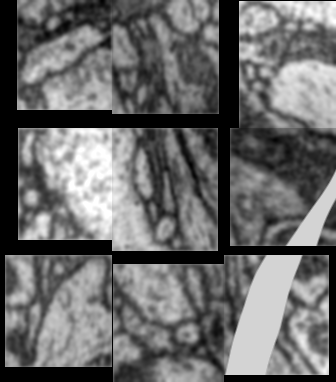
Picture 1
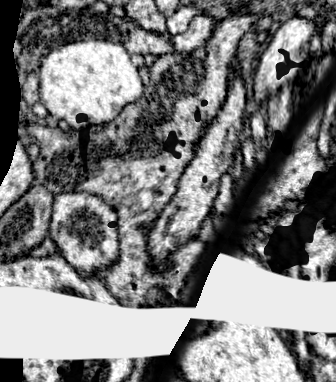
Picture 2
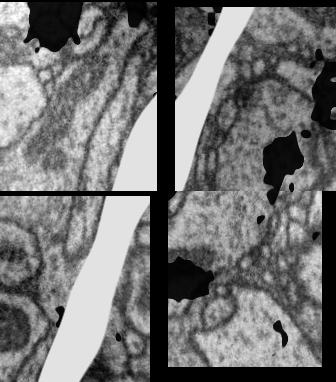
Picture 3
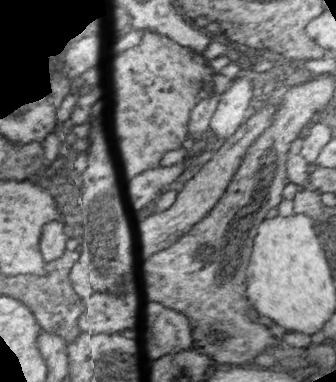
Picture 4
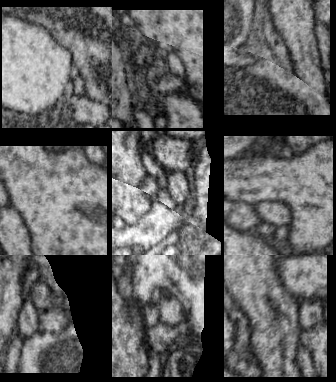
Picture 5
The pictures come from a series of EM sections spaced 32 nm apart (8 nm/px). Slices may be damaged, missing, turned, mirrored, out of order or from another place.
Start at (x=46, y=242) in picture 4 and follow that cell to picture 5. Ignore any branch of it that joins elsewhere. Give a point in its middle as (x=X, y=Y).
(x=274, y=210)

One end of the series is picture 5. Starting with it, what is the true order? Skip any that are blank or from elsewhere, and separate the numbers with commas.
5, 1, 2, 3, 4

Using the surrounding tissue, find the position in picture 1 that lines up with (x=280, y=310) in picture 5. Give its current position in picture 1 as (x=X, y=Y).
(x=218, y=345)

